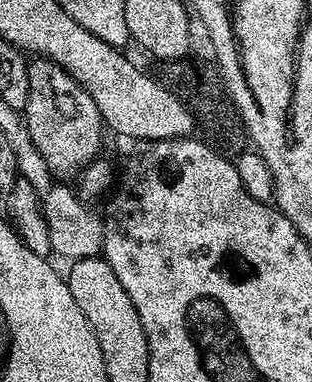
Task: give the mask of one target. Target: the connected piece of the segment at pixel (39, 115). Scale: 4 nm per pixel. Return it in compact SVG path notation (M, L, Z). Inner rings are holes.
M38 56L28 65L28 104L24 111L24 121L28 128L28 136L32 136L32 143L44 158L55 179L77 179L82 171L99 157L98 149L102 146L102 130L104 131L100 108L96 108L96 100L88 96L82 85L51 58Z

